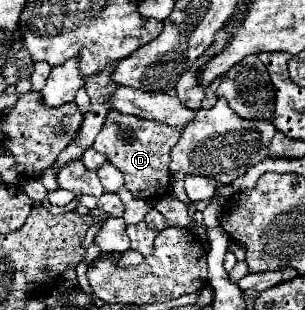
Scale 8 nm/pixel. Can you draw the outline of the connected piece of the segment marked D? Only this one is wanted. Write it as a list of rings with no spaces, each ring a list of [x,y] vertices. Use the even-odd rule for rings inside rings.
[[[109,111],[107,121],[93,143],[93,149],[105,153],[107,159],[125,175],[125,189],[133,197],[155,201],[169,195],[171,191],[169,151],[175,147],[179,137],[181,135],[177,135],[173,127],[163,127],[163,123],[137,119],[133,115],[123,115],[119,111]]]

